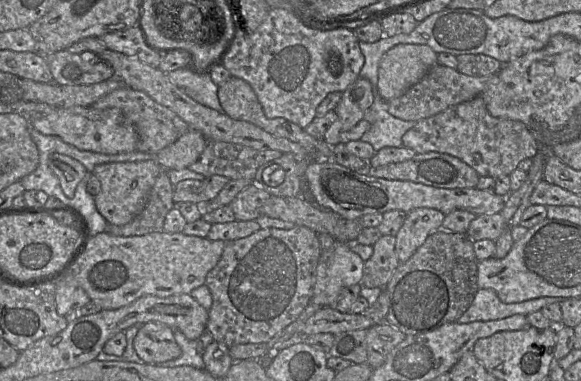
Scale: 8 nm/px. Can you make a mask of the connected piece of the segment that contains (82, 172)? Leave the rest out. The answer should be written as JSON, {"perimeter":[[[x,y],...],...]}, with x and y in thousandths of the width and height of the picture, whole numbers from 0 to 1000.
{"perimeter":[[[103,402],[84,412],[84,441],[102,467],[105,493],[117,520],[129,509],[131,491],[148,459],[148,438],[134,420]]]}

